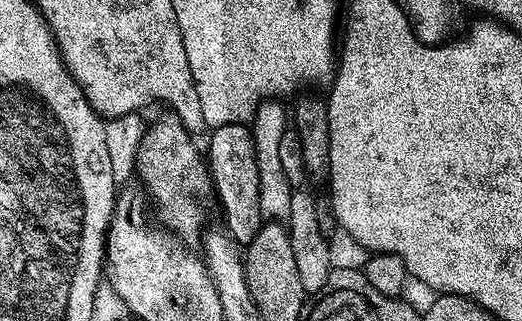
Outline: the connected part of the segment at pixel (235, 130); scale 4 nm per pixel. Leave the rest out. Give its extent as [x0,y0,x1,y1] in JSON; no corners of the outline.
[208,122,264,248]

